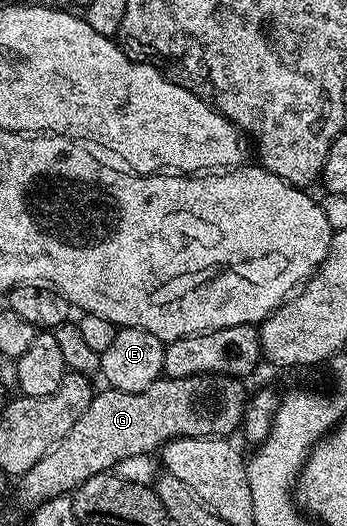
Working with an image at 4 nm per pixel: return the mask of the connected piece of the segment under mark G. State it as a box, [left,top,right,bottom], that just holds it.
[20,373,247,507]

